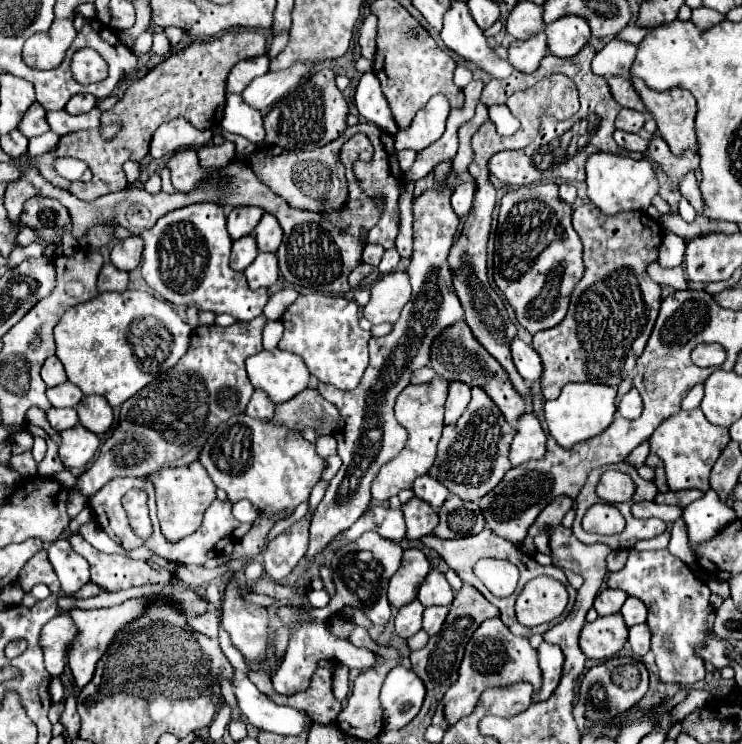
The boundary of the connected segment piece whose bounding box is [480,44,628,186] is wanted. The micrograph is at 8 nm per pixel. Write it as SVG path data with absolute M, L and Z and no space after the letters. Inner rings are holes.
M590 44L584 46L582 52L576 54L574 58L558 58L558 56L548 54L548 56L544 56L544 60L540 62L536 72L524 74L524 72L514 70L508 78L504 78L504 80L494 78L484 86L480 100L486 106L505 104L514 92L526 90L550 74L566 74L568 78L574 80L574 84L578 86L578 92L580 92L580 112L576 116L568 118L566 122L560 122L550 132L540 132L536 136L536 140L522 150L504 150L490 158L490 162L488 162L490 172L496 178L500 178L504 184L522 186L522 184L532 184L538 180L548 180L548 178L564 178L564 180L572 180L572 182L584 182L584 178L582 178L584 164L590 154L594 154L594 152L610 152L610 154L624 154L624 156L628 154L626 150L616 146L616 142L612 138L612 134L616 130L614 120L622 108L614 102L606 80L602 76L596 76L590 70L590 62L592 62L594 54L596 54L596 50Z

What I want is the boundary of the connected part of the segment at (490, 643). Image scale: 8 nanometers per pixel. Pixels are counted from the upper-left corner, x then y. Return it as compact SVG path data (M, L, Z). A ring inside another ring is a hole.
M500 618L484 620L482 626L474 632L470 642L466 644L464 660L460 664L458 674L460 676L458 676L456 684L452 684L450 690L446 690L446 694L442 698L444 718L446 718L448 726L452 726L460 718L472 714L480 694L486 688L506 686L506 684L514 684L514 682L530 682L534 686L535 692L537 692L540 688L540 682L542 682L542 674L540 674L540 668L538 668L538 652L532 650L528 638L514 636L502 624Z

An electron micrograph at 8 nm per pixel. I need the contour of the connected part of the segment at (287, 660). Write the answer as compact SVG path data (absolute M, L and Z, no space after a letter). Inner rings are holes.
M304 622L300 628L296 628L292 632L292 638L290 638L290 644L288 644L288 652L286 652L286 656L282 660L282 666L272 676L274 690L282 692L282 694L294 694L294 692L306 690L308 684L310 684L310 678L312 678L312 674L314 674L314 670L318 666L318 660L322 660L322 658L324 660L334 658L334 660L345 664L349 669L364 670L374 666L376 654L372 654L370 650L364 650L364 648L352 646L348 640L340 640L340 638L332 636L332 632L330 632L326 622L322 622L322 624Z

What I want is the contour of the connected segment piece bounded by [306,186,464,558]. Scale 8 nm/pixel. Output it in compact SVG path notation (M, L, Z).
M440 186L426 190L414 202L414 252L408 266L412 296L402 308L400 320L394 324L392 332L380 338L378 348L370 350L370 366L366 368L360 384L352 392L342 392L322 382L318 384L318 392L338 408L340 422L344 422L342 430L334 432L342 466L330 480L310 522L308 558L320 554L336 534L348 530L368 510L372 480L388 460L396 458L406 442L406 430L394 418L396 396L410 384L410 374L414 370L428 366L434 338L446 330L446 326L452 326L464 318L464 310L454 294L452 274L448 268L448 252L458 228L458 216L450 206L450 196L452 190Z

